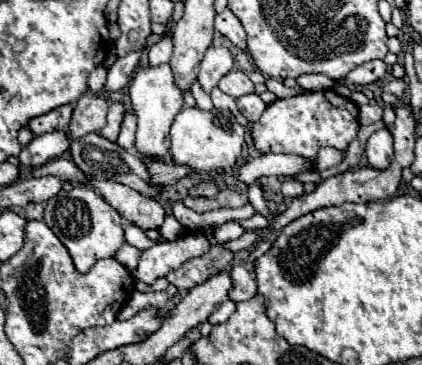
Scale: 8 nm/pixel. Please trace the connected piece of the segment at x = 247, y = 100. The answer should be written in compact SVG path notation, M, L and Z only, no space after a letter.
M250 93L250 95L244 95L238 99L238 109L248 119L248 123L254 123L260 119L262 111L266 109L266 103L256 93Z

